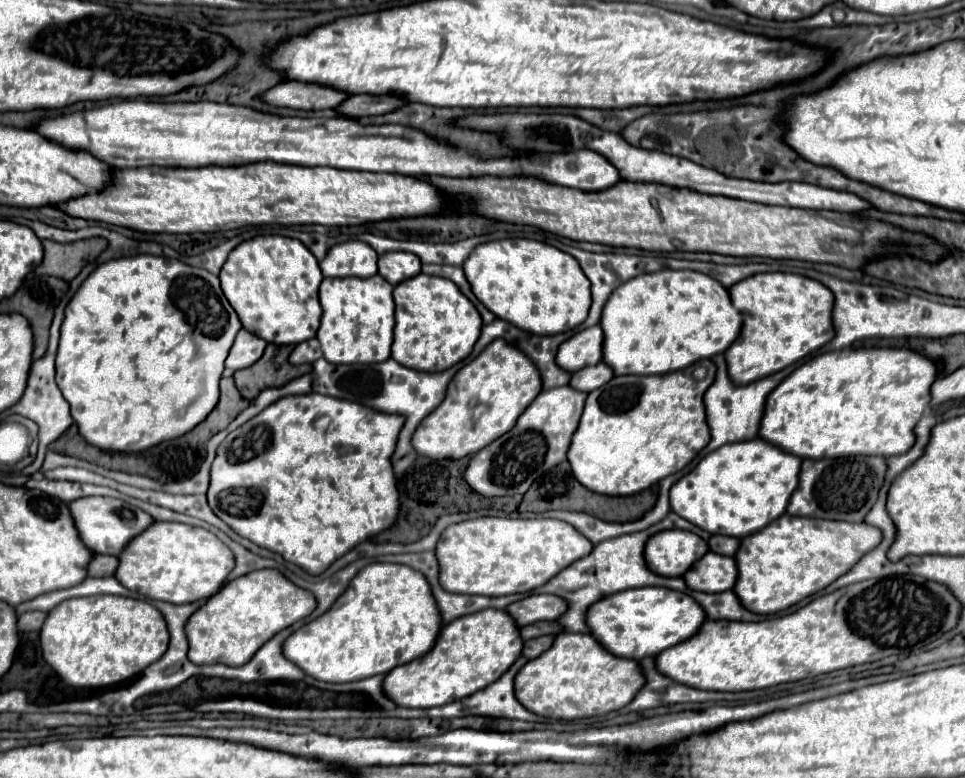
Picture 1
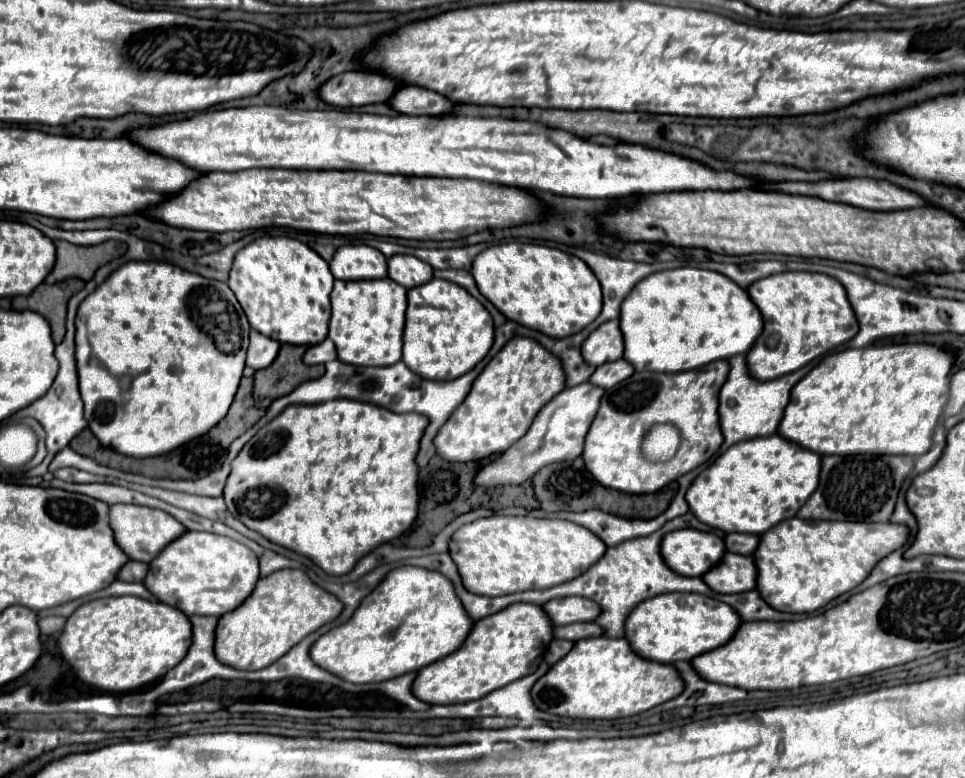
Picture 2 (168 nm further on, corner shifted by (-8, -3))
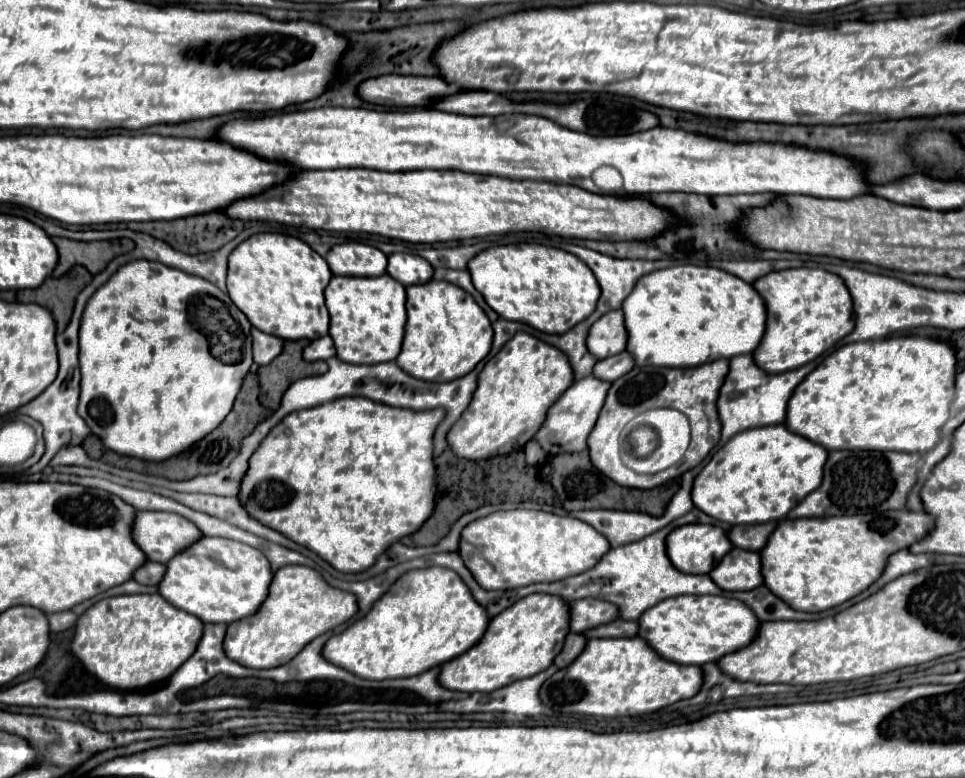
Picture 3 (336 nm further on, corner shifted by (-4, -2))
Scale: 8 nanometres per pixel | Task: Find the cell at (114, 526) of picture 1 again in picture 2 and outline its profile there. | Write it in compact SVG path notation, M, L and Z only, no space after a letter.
M112 504L108 510L110 518L110 528L114 532L116 544L122 548L122 552L128 554L130 560L140 560L140 562L150 562L158 552L176 540L184 530L178 520L168 516L162 510L154 510L148 506L136 506L136 504Z

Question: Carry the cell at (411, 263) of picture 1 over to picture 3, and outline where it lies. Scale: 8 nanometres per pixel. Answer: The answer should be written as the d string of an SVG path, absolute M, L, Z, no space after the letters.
M394 253L388 255L388 275L392 275L396 281L408 285L416 285L416 283L428 283L432 279L432 265L418 257L418 255L410 255L410 253Z

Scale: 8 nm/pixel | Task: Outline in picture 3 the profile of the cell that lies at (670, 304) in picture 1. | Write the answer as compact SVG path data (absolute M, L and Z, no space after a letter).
M678 265L652 271L636 283L622 309L628 327L628 351L638 365L696 367L716 359L732 359L736 355L752 353L766 329L766 305L760 293L740 277L716 267Z

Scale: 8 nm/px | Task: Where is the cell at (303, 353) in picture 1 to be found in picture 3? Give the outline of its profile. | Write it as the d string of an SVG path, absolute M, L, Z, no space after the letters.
M324 335L316 341L312 341L306 349L304 349L304 359L306 361L318 361L318 359L330 359L336 355L336 349L334 349L334 343L332 343L332 337L330 335Z

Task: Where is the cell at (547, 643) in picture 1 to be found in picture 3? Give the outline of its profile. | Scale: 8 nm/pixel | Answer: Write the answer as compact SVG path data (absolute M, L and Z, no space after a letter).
M570 633L568 635L568 639L566 639L566 643L564 643L564 649L560 651L560 655L554 659L554 665L558 667L558 669L564 669L564 667L568 667L582 651L584 651L584 647L586 647L586 643L588 643L588 639L584 637L584 635L576 635L576 633Z

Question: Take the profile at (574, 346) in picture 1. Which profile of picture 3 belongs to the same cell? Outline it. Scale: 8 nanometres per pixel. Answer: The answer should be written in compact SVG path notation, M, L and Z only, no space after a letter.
M616 309L602 315L590 327L586 345L596 359L604 359L604 357L622 353L626 349L626 341L628 341L628 333L624 327L624 313L622 309Z

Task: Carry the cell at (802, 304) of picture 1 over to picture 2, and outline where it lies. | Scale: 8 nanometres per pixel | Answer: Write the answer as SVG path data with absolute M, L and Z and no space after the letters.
M812 272L772 274L754 282L748 294L764 318L764 330L746 354L748 372L756 380L774 380L794 372L848 342L858 332L846 290L832 276Z

